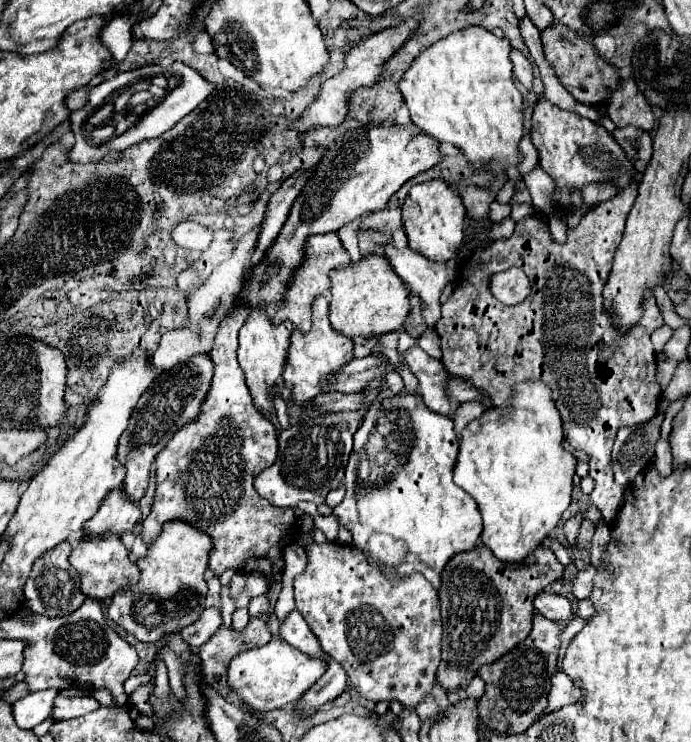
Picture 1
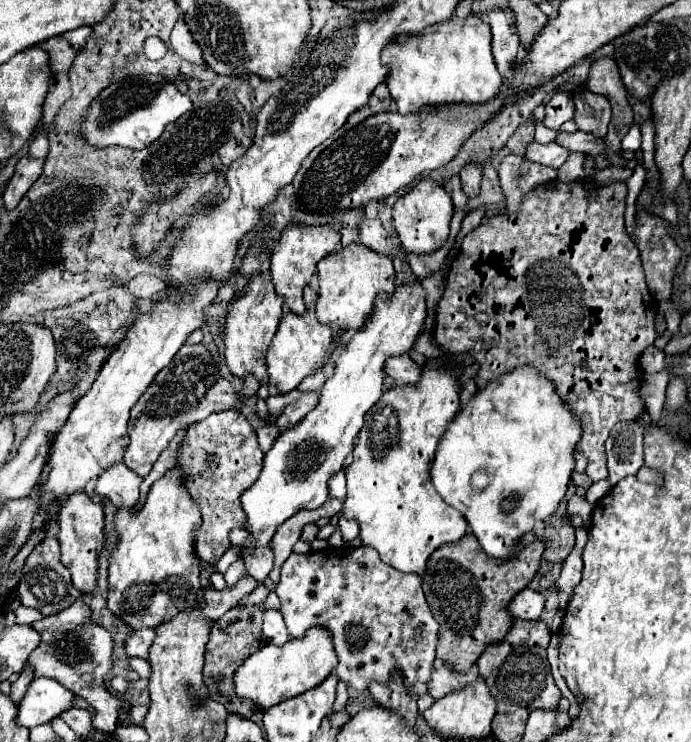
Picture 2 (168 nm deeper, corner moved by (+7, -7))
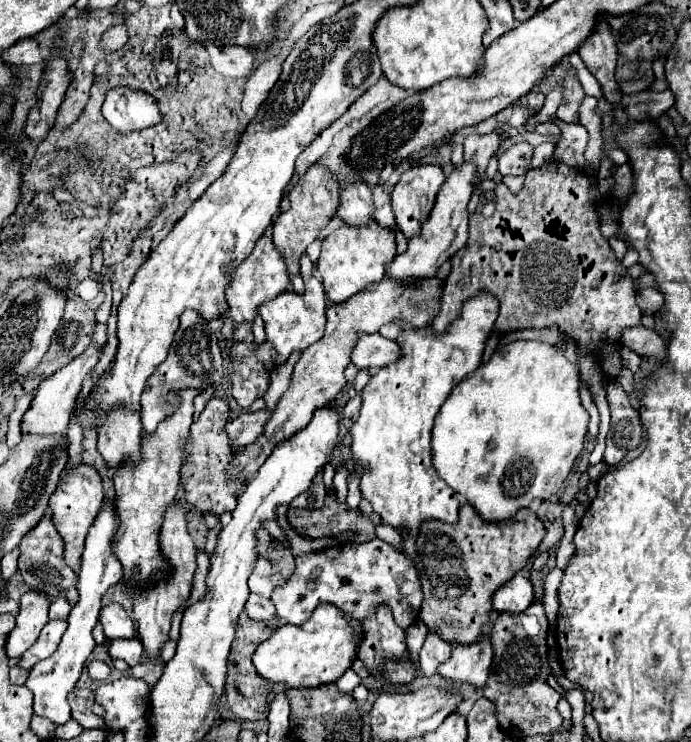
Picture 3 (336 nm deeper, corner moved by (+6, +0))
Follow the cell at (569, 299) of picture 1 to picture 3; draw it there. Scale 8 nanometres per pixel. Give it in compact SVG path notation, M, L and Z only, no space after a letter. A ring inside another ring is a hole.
M551 160L525 174L521 192L513 194L505 184L497 184L495 194L497 204L491 218L485 218L479 212L469 216L469 240L465 248L451 258L451 272L445 280L441 310L433 320L433 332L437 336L445 334L449 324L461 314L465 300L489 292L499 300L499 318L493 326L493 334L557 326L563 336L575 342L577 354L603 360L605 344L621 344L623 330L641 326L643 310L637 304L633 278L627 276L627 268L615 256L609 240L601 234L599 204L605 196L599 192L597 180L587 176L581 168Z

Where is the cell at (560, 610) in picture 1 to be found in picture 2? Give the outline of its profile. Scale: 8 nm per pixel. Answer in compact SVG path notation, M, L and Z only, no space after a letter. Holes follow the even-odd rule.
M526 587L522 589L508 605L508 613L512 617L518 617L518 619L538 619L542 609L544 609L544 597L532 589L532 587Z

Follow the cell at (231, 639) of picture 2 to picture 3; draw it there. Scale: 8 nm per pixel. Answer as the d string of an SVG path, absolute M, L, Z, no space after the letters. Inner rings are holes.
M241 612L237 634L235 634L235 640L231 644L229 658L227 658L227 668L229 670L227 670L227 682L225 682L225 696L227 696L227 702L229 702L229 710L233 712L235 718L241 718L241 720L263 720L263 718L267 718L273 698L279 692L285 692L283 686L261 680L255 672L253 662L251 662L251 656L253 656L255 648L263 640L267 640L273 634L275 628L277 628L277 620L259 622L259 620L251 620L245 612Z

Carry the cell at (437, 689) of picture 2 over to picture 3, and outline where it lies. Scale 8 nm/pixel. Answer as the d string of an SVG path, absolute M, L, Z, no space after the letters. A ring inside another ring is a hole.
M429 632L429 636L425 638L425 644L421 648L421 666L423 666L423 674L429 678L437 672L439 664L443 664L445 660L449 660L451 656L451 646L441 640L441 636Z

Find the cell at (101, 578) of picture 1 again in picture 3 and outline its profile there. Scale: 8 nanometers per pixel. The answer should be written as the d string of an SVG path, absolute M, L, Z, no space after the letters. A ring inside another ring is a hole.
M81 464L77 468L73 468L69 474L63 474L57 490L53 492L53 496L49 500L49 506L53 508L53 524L65 542L65 562L75 572L81 566L81 552L85 548L85 536L87 536L89 528L93 526L97 512L101 510L101 502L103 502L101 478L95 472L95 468L87 466L87 464Z

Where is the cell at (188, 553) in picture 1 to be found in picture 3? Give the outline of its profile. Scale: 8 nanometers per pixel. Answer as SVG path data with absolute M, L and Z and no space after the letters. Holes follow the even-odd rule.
M197 390L181 392L179 410L173 416L169 416L169 420L161 422L153 434L143 434L141 464L137 468L119 468L113 476L115 512L119 518L117 536L113 538L113 554L117 556L117 560L121 560L125 572L125 578L121 580L123 586L133 592L149 590L161 578L167 580L171 576L171 564L169 560L165 560L159 546L159 532L165 520L165 512L177 500L177 492L181 486L179 470L185 458L189 426L193 422L193 398L197 394Z

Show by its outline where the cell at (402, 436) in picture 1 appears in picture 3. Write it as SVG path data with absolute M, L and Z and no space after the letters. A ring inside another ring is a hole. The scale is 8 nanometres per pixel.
M481 294L463 304L461 316L445 336L435 336L431 328L405 330L397 340L403 352L401 360L381 368L365 386L361 416L351 428L351 454L359 472L361 496L371 502L381 516L381 524L417 536L425 520L449 524L459 520L461 500L457 492L431 466L431 428L441 404L445 404L457 382L479 368L485 340L497 320L497 308L499 302L491 294Z

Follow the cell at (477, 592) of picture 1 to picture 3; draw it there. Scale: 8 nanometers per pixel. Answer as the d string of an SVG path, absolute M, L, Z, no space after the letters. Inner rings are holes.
M469 504L459 510L457 524L443 524L437 520L429 520L421 526L417 536L417 552L415 552L415 568L423 586L423 606L421 620L431 632L437 632L449 644L473 644L483 638L483 626L491 626L491 610L493 610L493 592L501 588L501 584L509 582L531 558L545 536L543 522L529 510L519 510L515 520L491 524L485 522Z

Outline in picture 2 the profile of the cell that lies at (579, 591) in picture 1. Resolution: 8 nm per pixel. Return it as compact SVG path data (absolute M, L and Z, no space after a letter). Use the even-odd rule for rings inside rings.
M582 521L582 527L576 529L576 545L568 553L568 557L562 561L562 571L556 579L556 587L560 591L560 595L558 595L560 609L566 609L568 601L572 597L572 591L582 577L582 549L584 549L584 543L588 541L588 525L590 525L590 521Z

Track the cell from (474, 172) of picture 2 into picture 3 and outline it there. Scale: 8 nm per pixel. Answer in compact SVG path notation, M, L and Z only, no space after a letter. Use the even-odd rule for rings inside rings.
M497 132L491 134L471 134L465 138L465 162L471 162L477 166L473 186L479 186L485 178L485 168L491 160L491 156L499 150L501 146L501 136Z

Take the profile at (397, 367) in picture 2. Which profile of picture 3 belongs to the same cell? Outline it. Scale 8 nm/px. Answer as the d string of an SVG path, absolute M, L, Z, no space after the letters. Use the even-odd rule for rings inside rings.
M361 334L357 346L351 354L351 362L357 368L379 370L401 358L401 348L397 342L383 338L381 334Z

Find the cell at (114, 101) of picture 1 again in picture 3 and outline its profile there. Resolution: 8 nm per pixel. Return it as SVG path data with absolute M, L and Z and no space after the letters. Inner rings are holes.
M133 88L109 90L105 96L105 102L103 102L103 116L111 124L111 128L115 132L121 132L121 134L129 134L129 132L137 132L137 130L157 126L165 118L165 114L159 110L159 102L153 94L149 94L145 90L133 90Z

